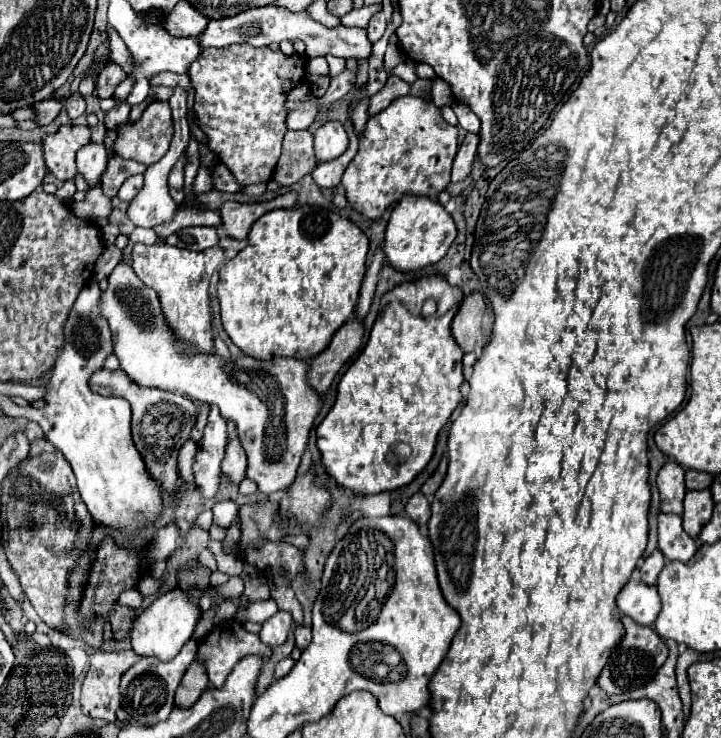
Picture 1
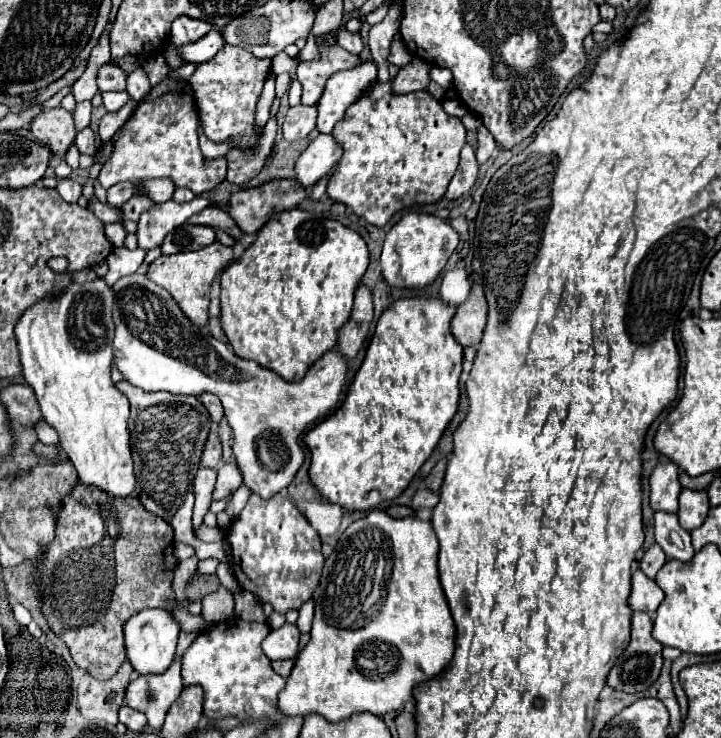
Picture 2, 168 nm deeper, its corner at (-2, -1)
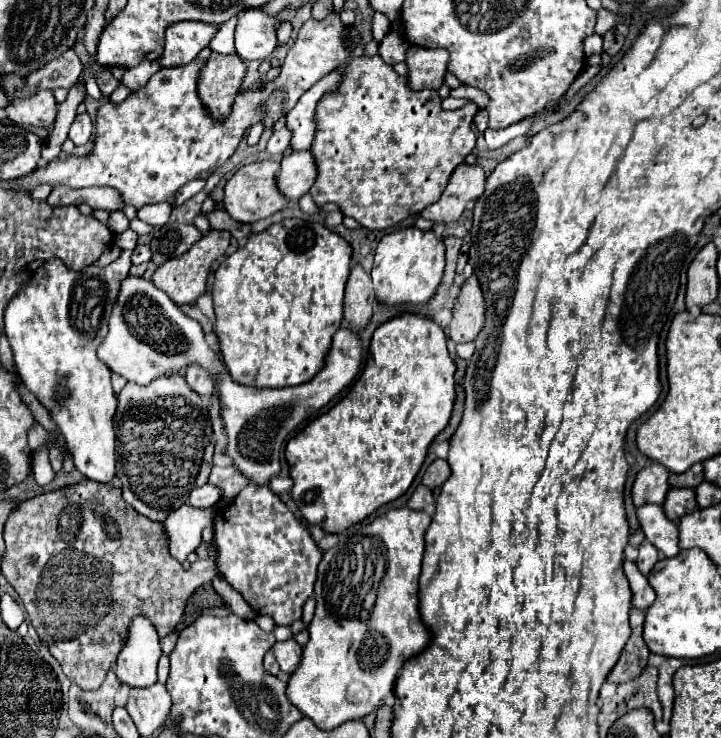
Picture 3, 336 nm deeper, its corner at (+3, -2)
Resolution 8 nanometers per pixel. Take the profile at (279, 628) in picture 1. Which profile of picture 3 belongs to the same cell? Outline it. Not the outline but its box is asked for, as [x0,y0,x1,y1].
[272,639,302,677]

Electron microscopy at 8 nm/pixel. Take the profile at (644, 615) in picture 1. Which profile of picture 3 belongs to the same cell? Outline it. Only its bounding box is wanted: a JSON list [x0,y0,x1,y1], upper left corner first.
[622,561,656,609]

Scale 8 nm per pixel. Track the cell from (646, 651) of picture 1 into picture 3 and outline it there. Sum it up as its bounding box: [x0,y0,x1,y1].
[608,607,650,683]

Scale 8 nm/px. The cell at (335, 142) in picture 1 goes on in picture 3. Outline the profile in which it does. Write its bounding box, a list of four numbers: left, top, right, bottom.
[276,151,316,201]

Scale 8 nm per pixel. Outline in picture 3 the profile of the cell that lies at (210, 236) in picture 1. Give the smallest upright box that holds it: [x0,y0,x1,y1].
[150,223,202,265]

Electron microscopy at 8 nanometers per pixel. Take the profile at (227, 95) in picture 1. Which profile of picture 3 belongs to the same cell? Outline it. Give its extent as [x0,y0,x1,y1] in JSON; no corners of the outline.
[198,53,246,119]

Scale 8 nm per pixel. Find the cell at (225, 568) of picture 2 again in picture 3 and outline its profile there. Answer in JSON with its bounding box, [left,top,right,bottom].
[208,465,248,505]

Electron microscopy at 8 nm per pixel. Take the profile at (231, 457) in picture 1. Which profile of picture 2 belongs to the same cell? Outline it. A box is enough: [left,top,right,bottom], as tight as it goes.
[213,460,243,500]

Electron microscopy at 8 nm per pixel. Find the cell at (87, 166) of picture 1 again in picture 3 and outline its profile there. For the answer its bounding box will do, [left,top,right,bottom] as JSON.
[70,113,92,145]

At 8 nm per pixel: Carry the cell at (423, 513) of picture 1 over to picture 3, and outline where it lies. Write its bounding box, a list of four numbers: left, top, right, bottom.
[408,485,436,513]

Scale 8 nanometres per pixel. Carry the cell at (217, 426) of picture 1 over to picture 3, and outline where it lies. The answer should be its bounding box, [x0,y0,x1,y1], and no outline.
[186,363,214,397]

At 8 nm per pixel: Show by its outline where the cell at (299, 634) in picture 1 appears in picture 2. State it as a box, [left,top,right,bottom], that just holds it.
[297,600,313,634]

